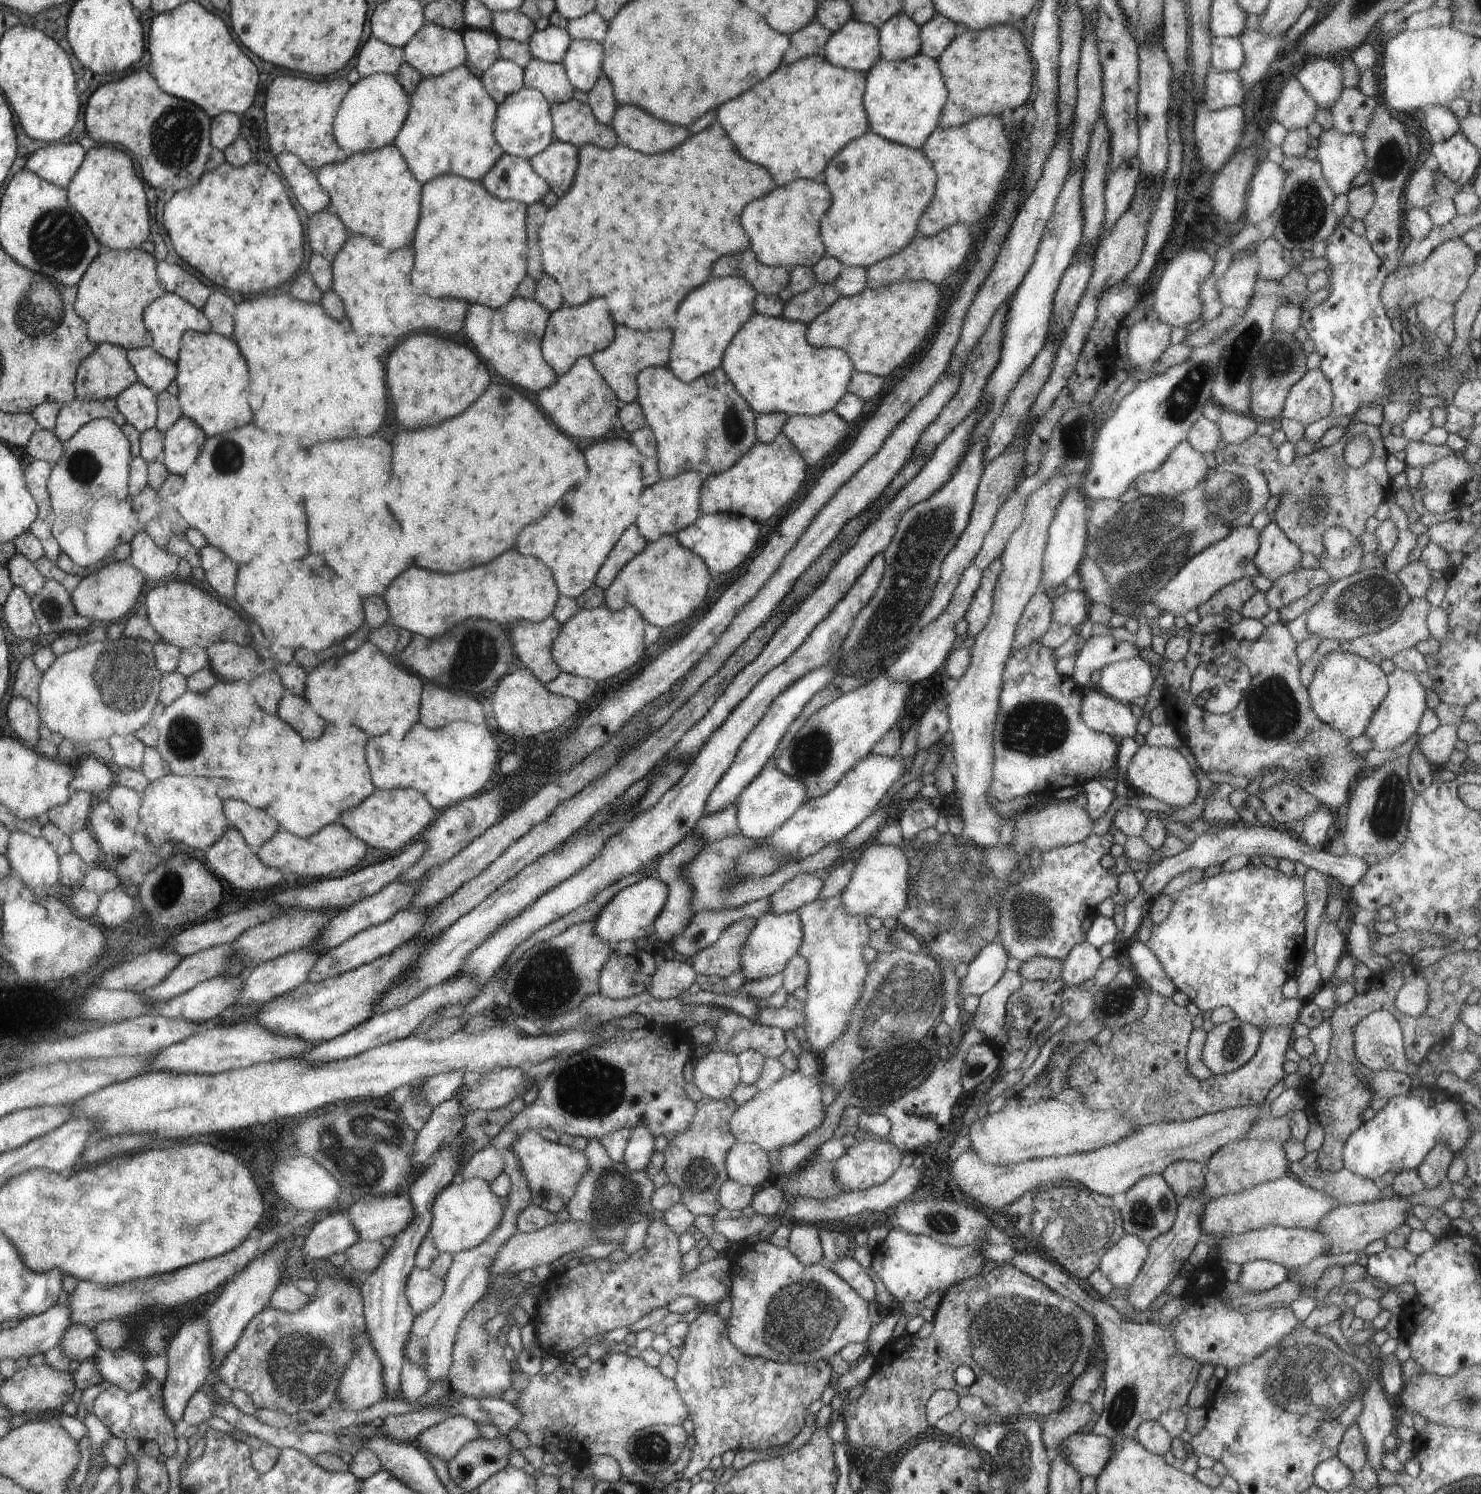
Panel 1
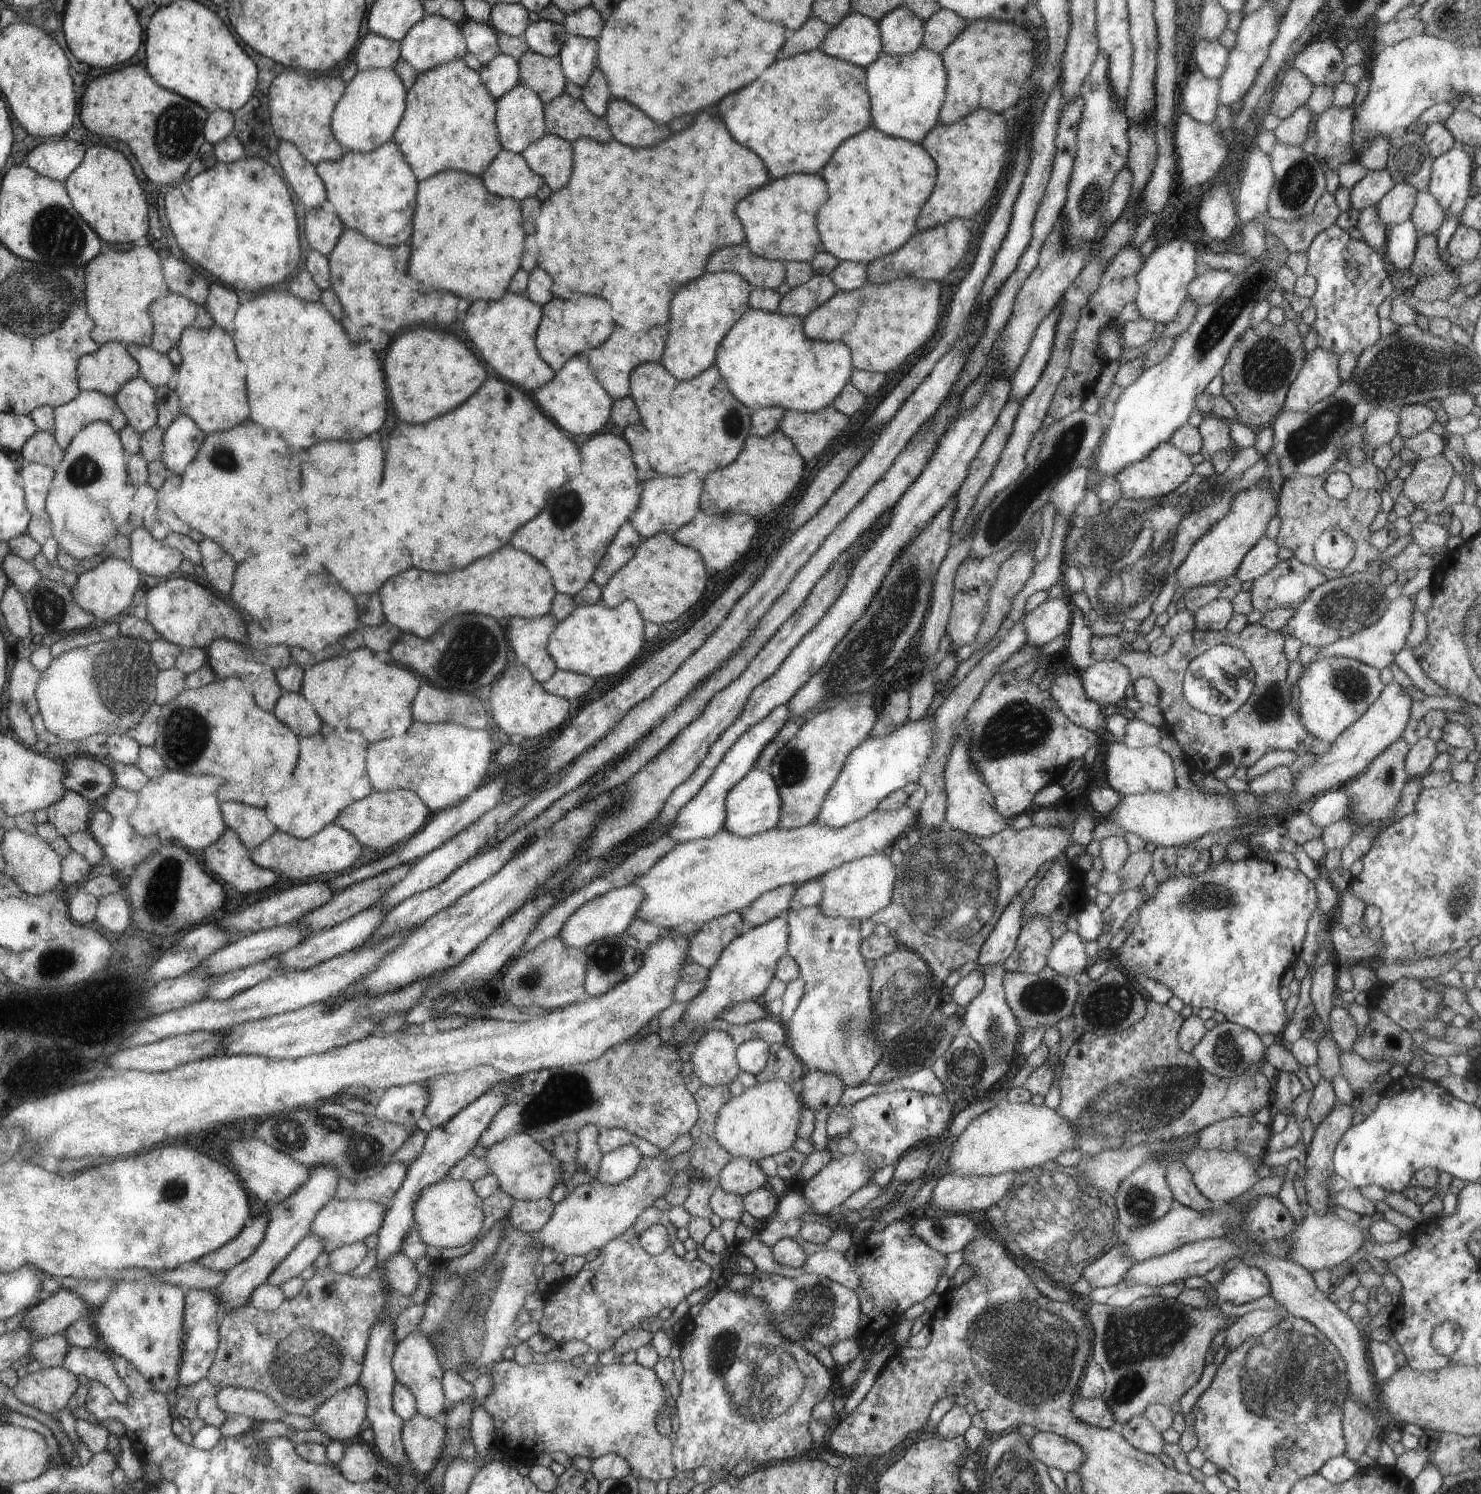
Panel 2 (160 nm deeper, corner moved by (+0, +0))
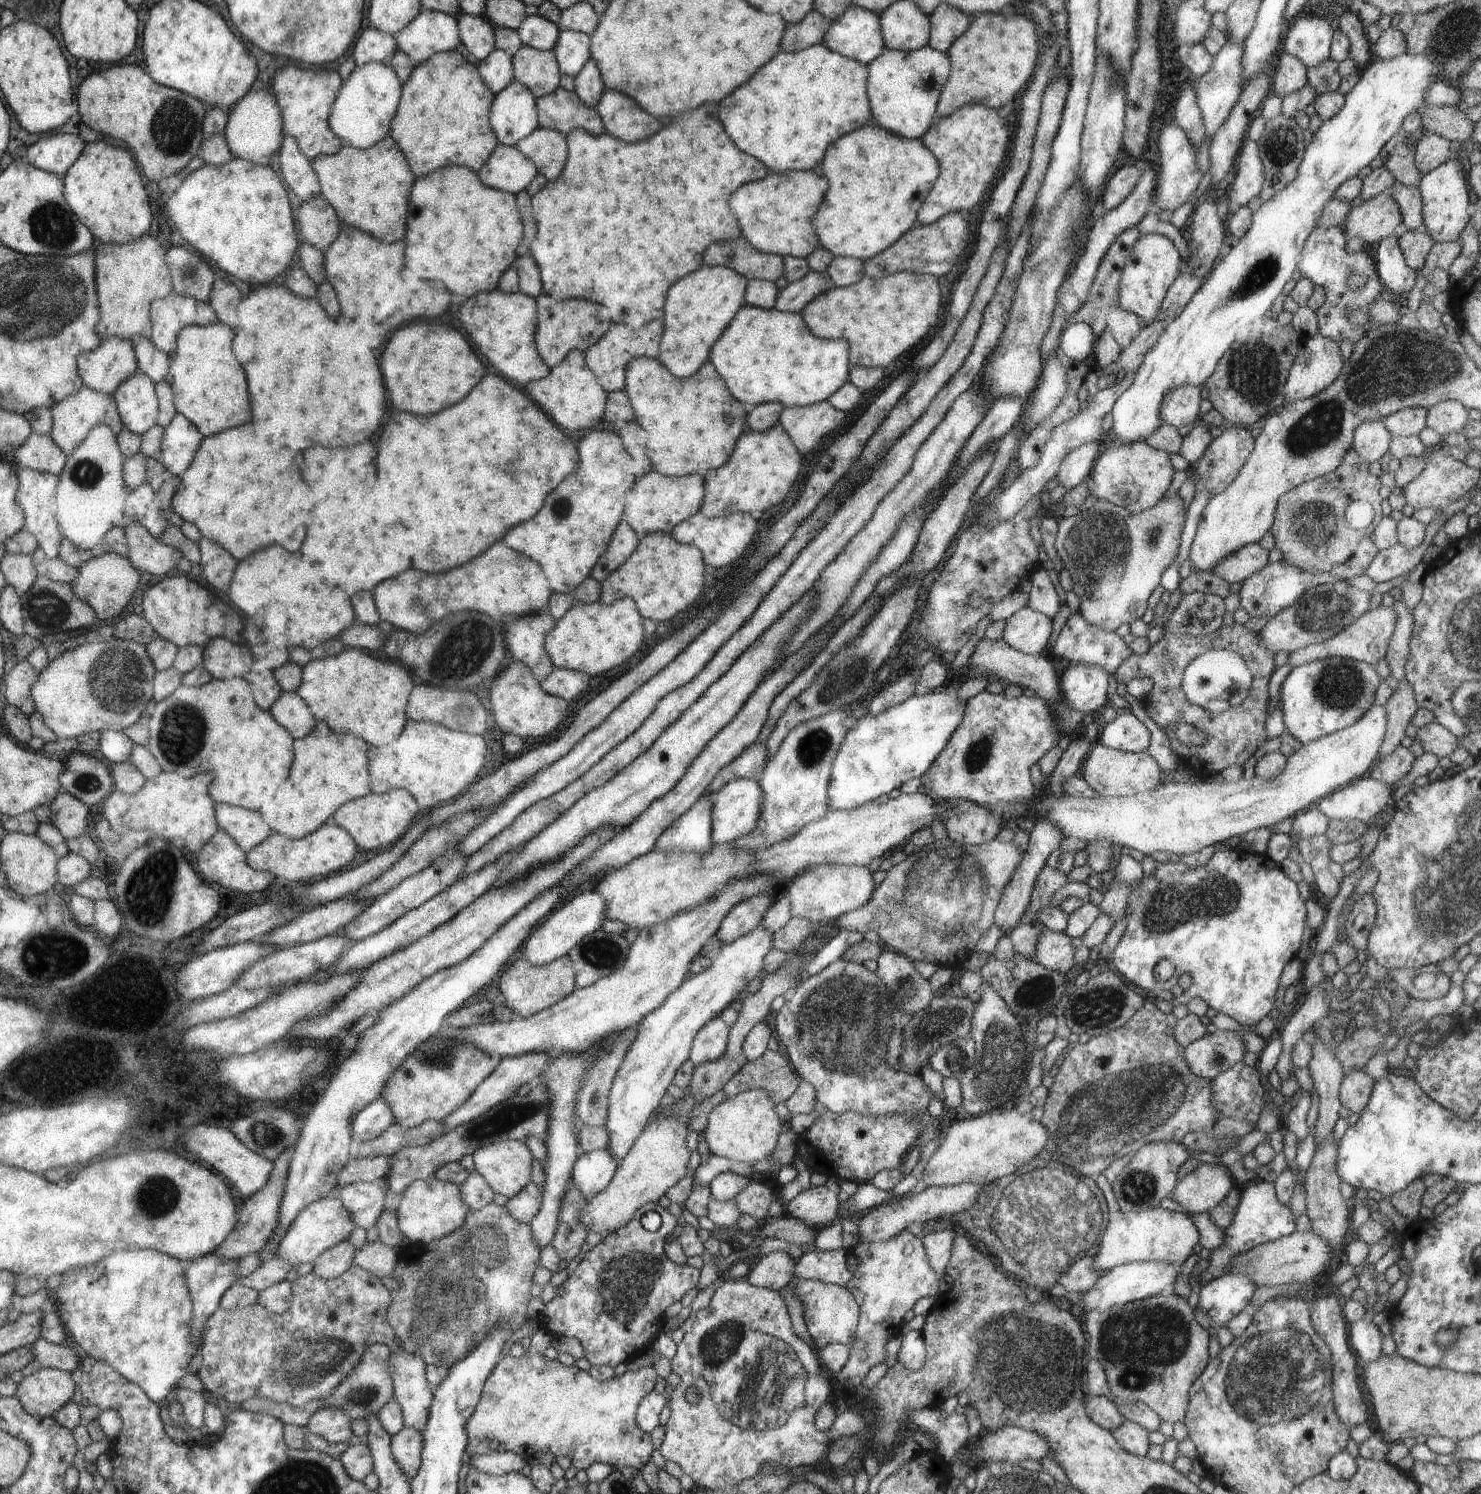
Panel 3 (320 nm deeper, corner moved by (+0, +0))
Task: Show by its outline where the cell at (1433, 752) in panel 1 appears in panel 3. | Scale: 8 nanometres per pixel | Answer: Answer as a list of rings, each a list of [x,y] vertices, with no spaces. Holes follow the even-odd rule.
[[[1400,745],[1395,748],[1389,758],[1376,760],[1376,765],[1368,773],[1368,777],[1394,788],[1395,784],[1408,774],[1415,759],[1409,749]]]

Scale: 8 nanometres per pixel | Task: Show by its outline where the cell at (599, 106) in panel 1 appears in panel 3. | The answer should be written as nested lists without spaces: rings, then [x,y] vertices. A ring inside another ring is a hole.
[[[591,58],[587,60],[586,66],[574,78],[574,92],[580,97],[585,105],[594,108],[607,90],[603,83],[603,75],[599,71],[599,65]]]

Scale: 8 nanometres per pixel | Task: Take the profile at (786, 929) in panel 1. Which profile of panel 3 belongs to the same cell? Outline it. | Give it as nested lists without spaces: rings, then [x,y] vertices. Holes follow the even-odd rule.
[[[760,926],[729,945],[722,945],[722,950],[704,972],[692,975],[692,978],[684,982],[678,991],[671,992],[667,996],[667,1000],[662,1006],[642,1019],[640,1024],[634,1026],[638,1031],[635,1040],[628,1048],[623,1062],[620,1063],[608,1093],[609,1107],[607,1108],[607,1117],[604,1124],[609,1134],[608,1142],[602,1150],[589,1153],[583,1152],[576,1159],[571,1172],[573,1184],[588,1201],[592,1200],[594,1196],[608,1186],[618,1168],[619,1162],[631,1150],[635,1140],[639,1138],[647,1124],[652,1121],[654,1112],[663,1104],[663,1097],[667,1096],[668,1086],[675,1080],[676,1071],[690,1058],[695,1035],[702,1030],[706,1023],[720,1015],[734,1000],[744,996],[744,990],[746,990],[748,982],[756,978],[758,972],[764,968],[766,956],[774,948],[774,944],[774,933]]]

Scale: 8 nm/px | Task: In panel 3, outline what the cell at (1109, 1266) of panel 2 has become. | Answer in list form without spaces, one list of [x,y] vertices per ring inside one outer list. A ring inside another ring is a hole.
[[[1082,1257],[1071,1264],[1058,1277],[1057,1283],[1066,1288],[1068,1292],[1085,1293],[1094,1286],[1094,1283],[1102,1276],[1102,1271],[1096,1271],[1093,1266],[1093,1257]]]

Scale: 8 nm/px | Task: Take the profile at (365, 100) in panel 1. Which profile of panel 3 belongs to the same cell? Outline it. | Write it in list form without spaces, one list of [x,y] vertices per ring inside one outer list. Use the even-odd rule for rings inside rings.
[[[371,62],[356,66],[348,79],[344,80],[344,92],[338,96],[331,108],[329,124],[333,133],[339,136],[344,144],[352,145],[359,149],[374,147],[376,143],[390,136],[391,124],[398,112],[399,100],[403,82],[398,78],[394,69],[381,62]]]

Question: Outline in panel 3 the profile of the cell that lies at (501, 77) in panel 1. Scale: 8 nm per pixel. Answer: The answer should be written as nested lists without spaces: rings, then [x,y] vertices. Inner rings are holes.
[[[497,48],[486,59],[476,62],[479,64],[480,76],[494,93],[505,89],[515,80],[512,59],[506,51]]]

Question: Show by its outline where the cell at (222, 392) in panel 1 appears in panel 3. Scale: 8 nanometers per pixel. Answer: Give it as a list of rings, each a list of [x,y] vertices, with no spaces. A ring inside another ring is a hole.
[[[219,320],[206,326],[185,326],[179,332],[178,350],[174,352],[171,364],[173,402],[177,413],[190,420],[203,438],[222,433],[228,428],[234,428],[252,420],[246,376],[244,376],[242,366],[232,354],[232,340],[234,340],[234,330]]]

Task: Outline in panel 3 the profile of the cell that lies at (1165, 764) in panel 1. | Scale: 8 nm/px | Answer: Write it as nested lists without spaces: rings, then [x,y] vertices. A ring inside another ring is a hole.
[[[1094,742],[1084,759],[1080,775],[1102,797],[1125,797],[1162,784],[1160,771],[1160,767],[1148,754],[1148,750],[1141,753],[1129,753]]]

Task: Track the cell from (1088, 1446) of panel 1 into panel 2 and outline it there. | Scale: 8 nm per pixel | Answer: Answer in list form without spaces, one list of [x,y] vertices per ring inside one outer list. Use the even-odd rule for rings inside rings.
[[[1038,1431],[1029,1438],[1029,1445],[1040,1462],[1063,1473],[1077,1472],[1085,1459],[1083,1448],[1054,1433]]]

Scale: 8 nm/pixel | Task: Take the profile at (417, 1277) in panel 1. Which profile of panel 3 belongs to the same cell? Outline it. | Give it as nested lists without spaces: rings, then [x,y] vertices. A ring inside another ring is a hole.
[[[380,1240],[373,1243],[366,1242],[355,1252],[352,1265],[374,1273],[377,1277],[390,1277],[399,1257],[398,1251]]]

